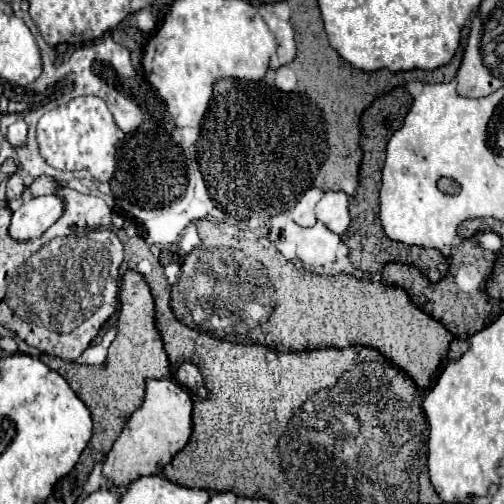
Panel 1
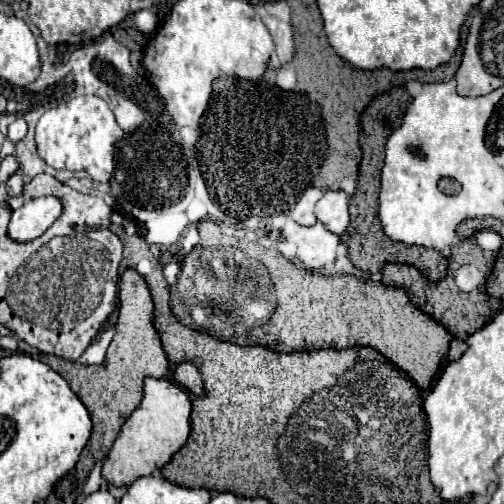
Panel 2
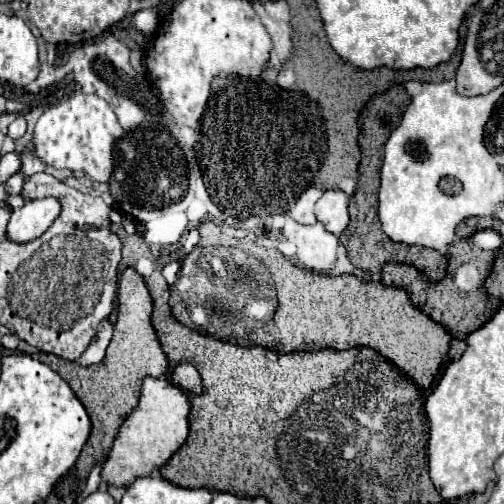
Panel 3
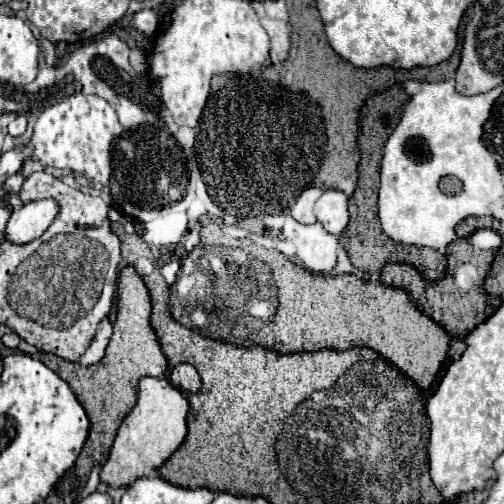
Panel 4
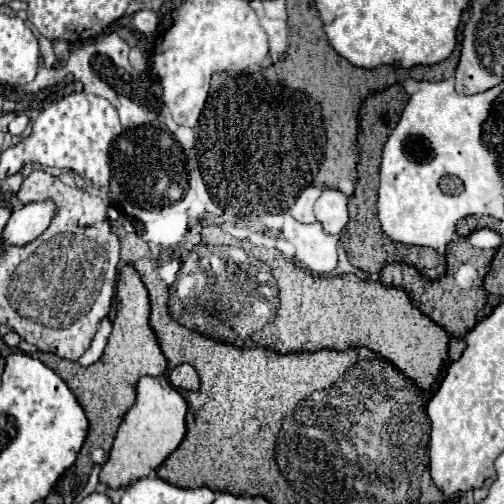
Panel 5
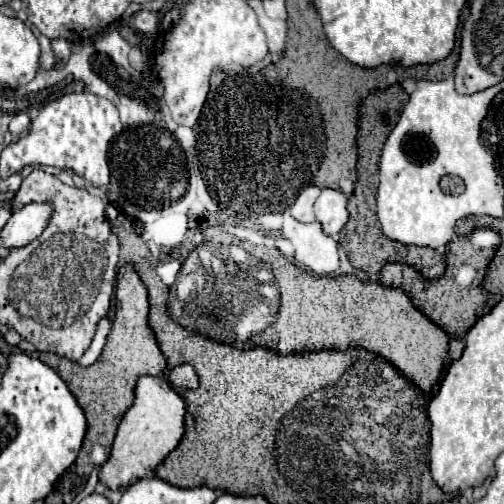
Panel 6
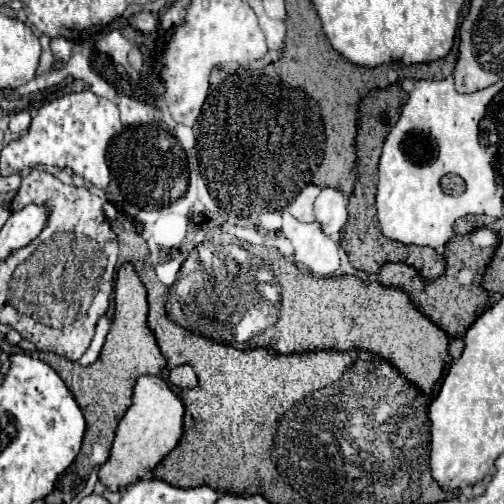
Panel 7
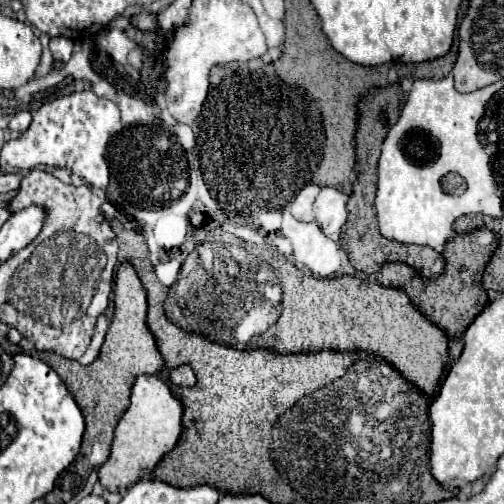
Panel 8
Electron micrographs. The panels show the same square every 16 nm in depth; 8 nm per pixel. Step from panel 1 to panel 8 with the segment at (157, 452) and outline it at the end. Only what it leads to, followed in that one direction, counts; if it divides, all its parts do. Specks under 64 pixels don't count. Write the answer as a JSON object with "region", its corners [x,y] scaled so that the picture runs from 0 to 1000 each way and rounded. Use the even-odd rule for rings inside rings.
{"region":[[[274,746],[258,770],[258,806],[226,849],[218,909],[194,929],[198,960],[218,976],[246,976],[278,948],[294,948],[306,925],[349,885],[361,857],[361,802],[313,746]]]}

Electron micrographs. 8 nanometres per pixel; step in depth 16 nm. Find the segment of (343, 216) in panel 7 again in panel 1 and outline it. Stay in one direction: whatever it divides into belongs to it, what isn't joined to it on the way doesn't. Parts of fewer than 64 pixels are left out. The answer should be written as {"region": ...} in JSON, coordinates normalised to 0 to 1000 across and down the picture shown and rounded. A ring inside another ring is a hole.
{"region":[[[643,381],[639,397],[627,405],[627,433],[659,460],[683,464],[694,429],[690,429],[690,389],[683,381]]]}

